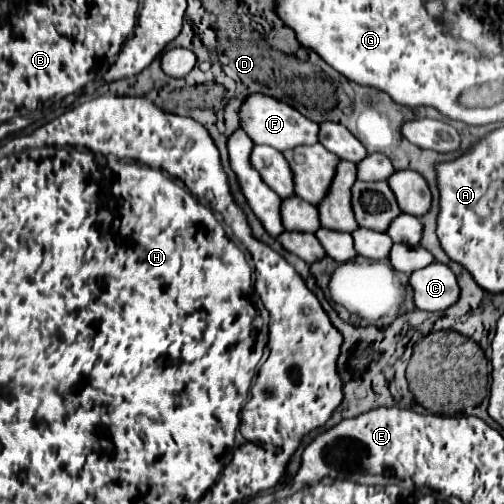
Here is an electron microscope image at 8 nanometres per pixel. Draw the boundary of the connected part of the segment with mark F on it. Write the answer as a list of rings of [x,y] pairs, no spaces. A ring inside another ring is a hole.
[[[262,93],[248,95],[244,99],[244,103],[242,103],[242,107],[240,107],[238,117],[240,117],[240,127],[258,145],[270,145],[270,147],[274,147],[278,151],[286,151],[286,149],[294,149],[298,145],[314,145],[314,143],[318,143],[318,125],[314,121],[304,117],[292,105],[288,105],[284,101],[278,101],[274,97],[262,95]]]

